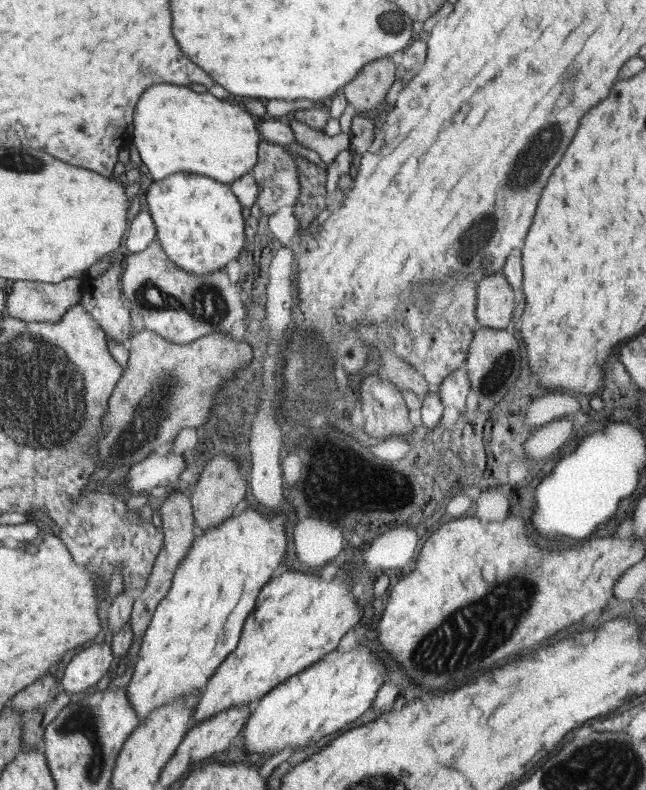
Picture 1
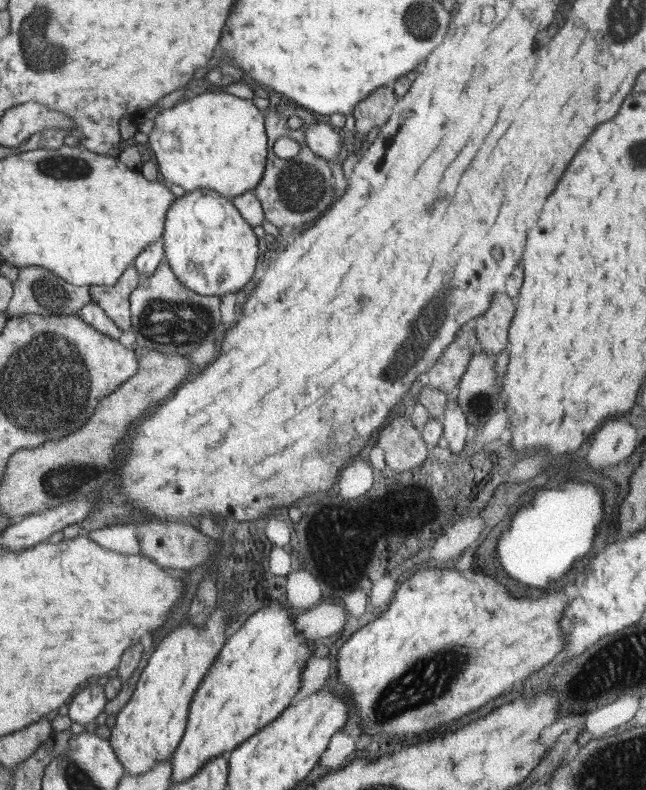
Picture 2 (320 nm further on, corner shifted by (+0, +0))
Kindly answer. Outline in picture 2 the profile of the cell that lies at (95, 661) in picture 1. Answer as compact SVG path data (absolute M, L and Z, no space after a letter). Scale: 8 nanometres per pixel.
M88 684L82 692L78 692L68 707L68 716L72 720L75 729L82 729L84 726L94 722L95 719L105 710L107 698L104 698L105 690L98 684Z

